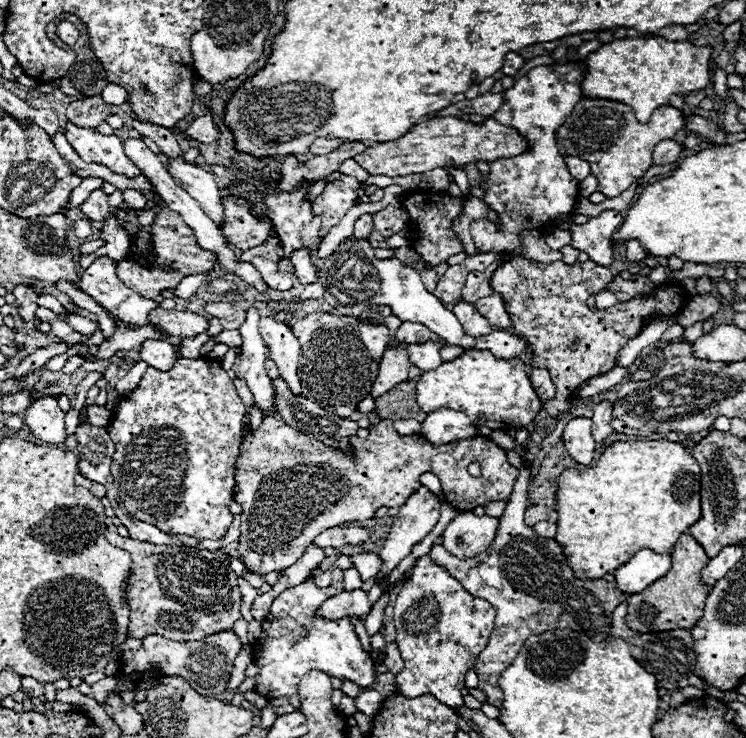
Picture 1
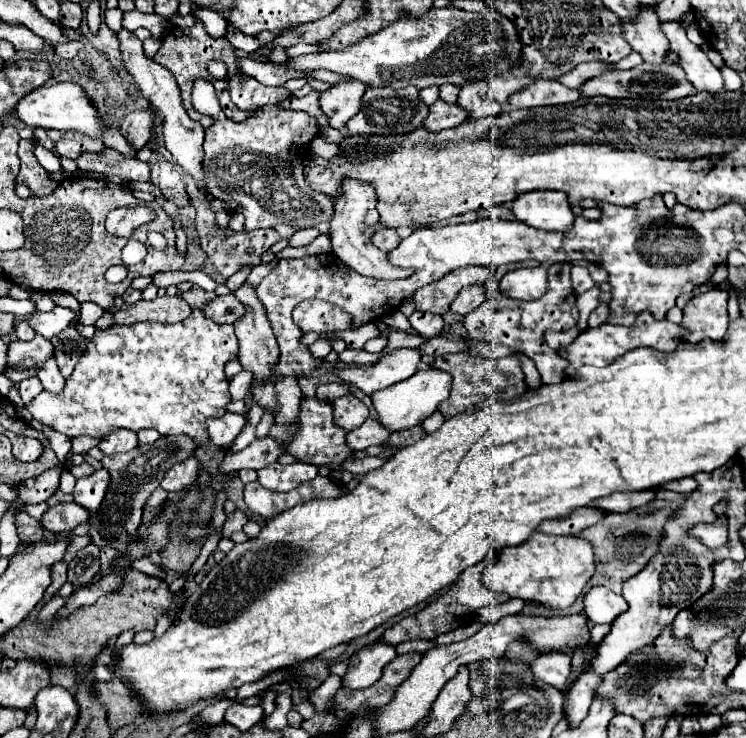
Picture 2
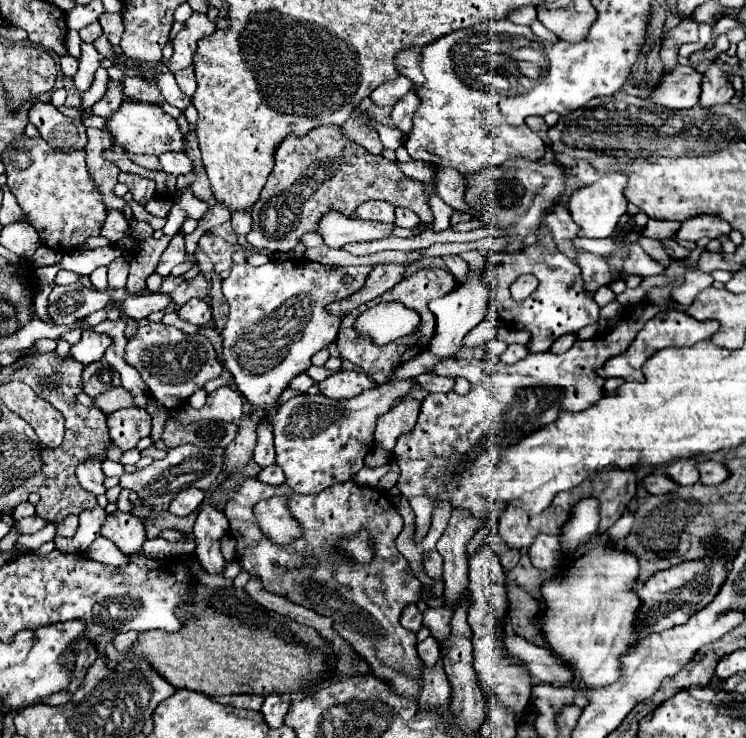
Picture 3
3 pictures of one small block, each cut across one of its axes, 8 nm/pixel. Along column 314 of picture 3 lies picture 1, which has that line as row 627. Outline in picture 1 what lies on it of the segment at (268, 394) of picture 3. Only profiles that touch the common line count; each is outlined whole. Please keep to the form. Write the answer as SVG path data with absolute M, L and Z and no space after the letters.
M332 570L332 584L328 588L316 588L314 582L302 582L294 588L284 590L276 596L272 602L268 618L262 622L262 634L252 646L254 664L260 668L256 676L256 692L264 698L280 698L286 696L294 708L300 708L298 700L298 682L308 670L322 670L330 674L332 678L348 678L360 688L368 688L374 678L374 660L368 652L362 650L360 640L350 624L350 616L340 620L324 620L316 618L316 608L328 600L330 596L336 596L344 592L344 586L340 584L342 570Z

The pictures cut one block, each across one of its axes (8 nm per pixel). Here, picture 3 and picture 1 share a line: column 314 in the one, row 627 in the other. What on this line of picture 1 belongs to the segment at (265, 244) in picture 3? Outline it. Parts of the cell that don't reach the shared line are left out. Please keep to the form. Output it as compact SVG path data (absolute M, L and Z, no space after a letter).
M108 526L104 536L110 544L124 548L132 556L132 570L126 588L130 606L128 638L162 634L178 642L200 640L202 636L230 630L242 616L238 578L230 570L228 562L216 552L188 546L158 546L124 538L118 534L116 526Z

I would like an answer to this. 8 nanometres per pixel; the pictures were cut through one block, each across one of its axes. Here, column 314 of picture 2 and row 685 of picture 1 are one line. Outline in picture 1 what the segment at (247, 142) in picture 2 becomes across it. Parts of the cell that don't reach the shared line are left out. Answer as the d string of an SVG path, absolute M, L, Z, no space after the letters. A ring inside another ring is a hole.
M224 630L224 632L216 632L212 636L206 636L202 640L190 640L190 642L176 642L176 640L168 640L160 634L150 634L142 640L142 646L138 650L126 650L118 662L120 662L120 674L126 676L126 682L118 684L118 694L124 688L136 690L140 678L144 672L156 672L162 676L182 676L188 680L188 684L200 692L202 696L214 696L226 690L230 672L234 668L234 658L238 656L242 648L242 642L238 640L238 636L232 630ZM198 656L212 656L212 658L204 658L204 662L198 662Z

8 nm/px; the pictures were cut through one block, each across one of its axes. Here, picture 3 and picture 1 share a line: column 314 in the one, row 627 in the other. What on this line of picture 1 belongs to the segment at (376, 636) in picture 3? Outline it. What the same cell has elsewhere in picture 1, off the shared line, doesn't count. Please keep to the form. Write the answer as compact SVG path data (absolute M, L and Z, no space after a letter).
M520 468L520 476L514 484L512 496L508 498L504 514L498 518L498 532L496 532L490 548L488 548L488 552L482 552L480 556L474 556L474 558L468 558L468 560L460 560L456 556L452 556L450 552L446 552L444 546L440 546L440 544L432 546L432 550L430 550L432 560L436 564L444 566L452 576L456 576L456 580L460 580L460 584L470 594L488 600L496 608L495 627L492 630L492 636L488 640L488 646L484 648L484 652L480 652L480 656L474 664L478 680L480 680L480 690L486 694L488 704L492 704L496 708L500 708L500 704L502 704L502 688L498 686L498 678L500 678L502 670L508 668L514 662L516 654L520 652L520 648L524 646L528 636L542 634L546 630L570 628L570 630L576 630L576 632L586 632L586 636L596 640L596 642L606 640L610 636L610 628L612 628L612 612L626 598L626 594L622 594L618 590L616 580L614 580L612 574L606 574L600 580L580 580L580 578L576 578L574 572L570 570L568 562L566 562L562 546L552 538L534 536L534 530L524 524L526 498L528 498L528 476L530 476L530 470Z

